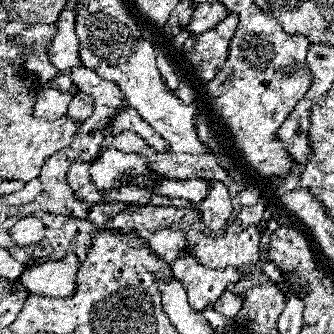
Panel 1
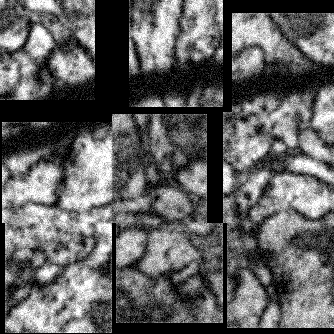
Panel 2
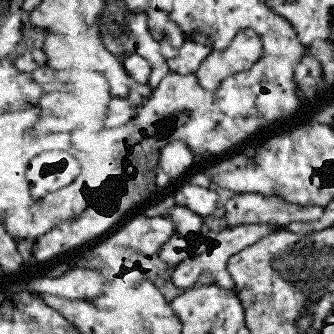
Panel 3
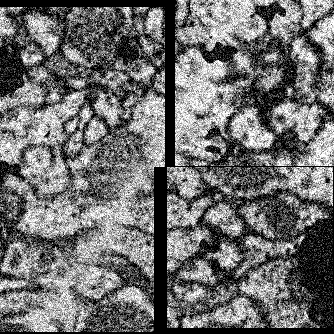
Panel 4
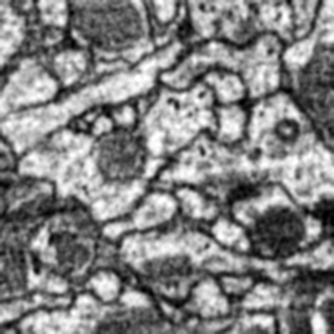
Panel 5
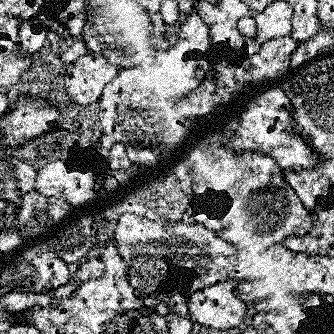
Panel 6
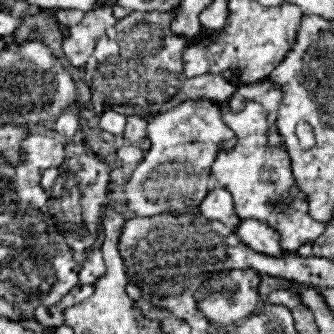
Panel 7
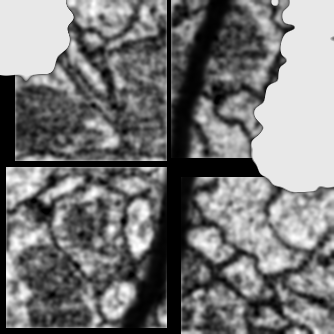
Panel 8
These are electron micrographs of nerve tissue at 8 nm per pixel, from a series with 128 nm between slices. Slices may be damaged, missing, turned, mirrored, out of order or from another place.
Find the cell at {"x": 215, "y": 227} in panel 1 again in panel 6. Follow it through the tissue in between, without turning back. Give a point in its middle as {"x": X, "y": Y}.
{"x": 218, "y": 307}

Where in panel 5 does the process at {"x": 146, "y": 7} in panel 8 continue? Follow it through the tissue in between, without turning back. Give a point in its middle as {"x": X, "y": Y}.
{"x": 71, "y": 65}

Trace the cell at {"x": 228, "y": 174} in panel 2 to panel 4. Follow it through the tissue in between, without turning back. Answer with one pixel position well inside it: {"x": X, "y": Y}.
{"x": 221, "y": 217}

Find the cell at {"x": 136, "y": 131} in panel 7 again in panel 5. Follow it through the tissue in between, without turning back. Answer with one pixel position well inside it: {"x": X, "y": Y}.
{"x": 124, "y": 116}

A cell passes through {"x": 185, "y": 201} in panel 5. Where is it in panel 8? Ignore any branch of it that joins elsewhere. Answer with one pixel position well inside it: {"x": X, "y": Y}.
{"x": 208, "y": 239}

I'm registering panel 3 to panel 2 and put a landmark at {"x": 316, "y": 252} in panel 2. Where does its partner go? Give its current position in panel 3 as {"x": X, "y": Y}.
{"x": 283, "y": 276}

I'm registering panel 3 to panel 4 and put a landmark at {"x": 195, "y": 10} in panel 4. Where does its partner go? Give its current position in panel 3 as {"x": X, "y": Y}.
{"x": 199, "y": 9}

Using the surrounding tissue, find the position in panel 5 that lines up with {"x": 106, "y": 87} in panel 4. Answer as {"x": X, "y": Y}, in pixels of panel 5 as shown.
{"x": 113, "y": 74}

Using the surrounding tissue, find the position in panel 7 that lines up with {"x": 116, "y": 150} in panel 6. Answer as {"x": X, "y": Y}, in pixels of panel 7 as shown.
{"x": 103, "y": 108}

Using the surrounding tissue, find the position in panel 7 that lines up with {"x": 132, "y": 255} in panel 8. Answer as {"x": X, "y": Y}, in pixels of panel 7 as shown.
{"x": 110, "y": 223}

